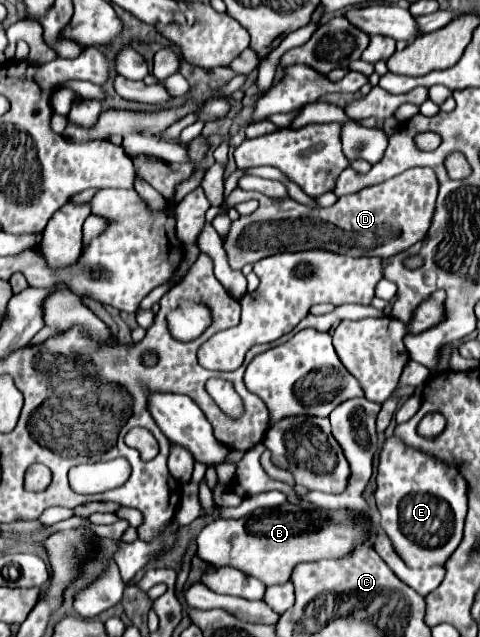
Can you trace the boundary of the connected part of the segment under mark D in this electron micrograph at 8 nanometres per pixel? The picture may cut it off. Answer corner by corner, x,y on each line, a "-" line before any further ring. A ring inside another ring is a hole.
415,167
413,171
405,171
403,177
393,177
393,181
343,195
327,209
311,209
293,199
275,203
263,193
247,195
261,197
259,209
231,221
229,233
223,237
223,249
227,251
231,269
243,269
243,265
257,263
269,255
303,249
331,249
351,257
377,255
387,259
427,237
435,213
437,189
437,177
429,167

